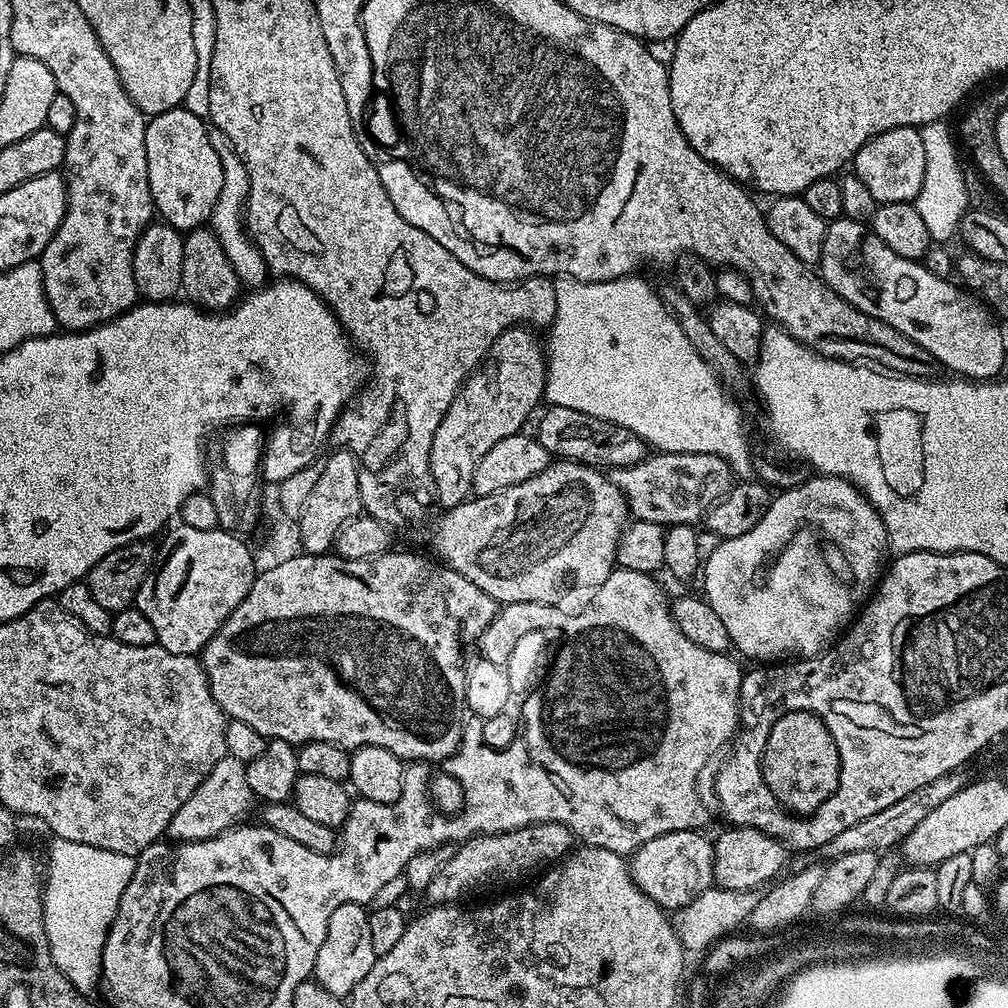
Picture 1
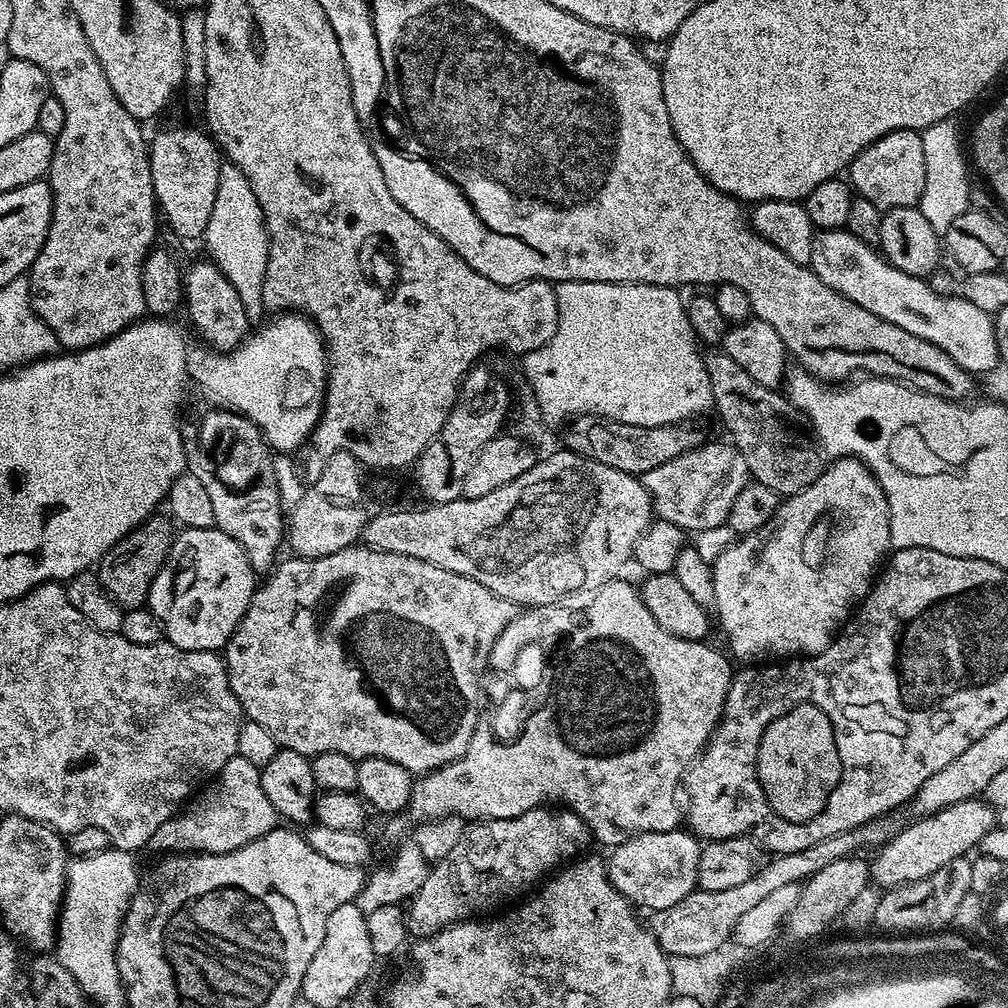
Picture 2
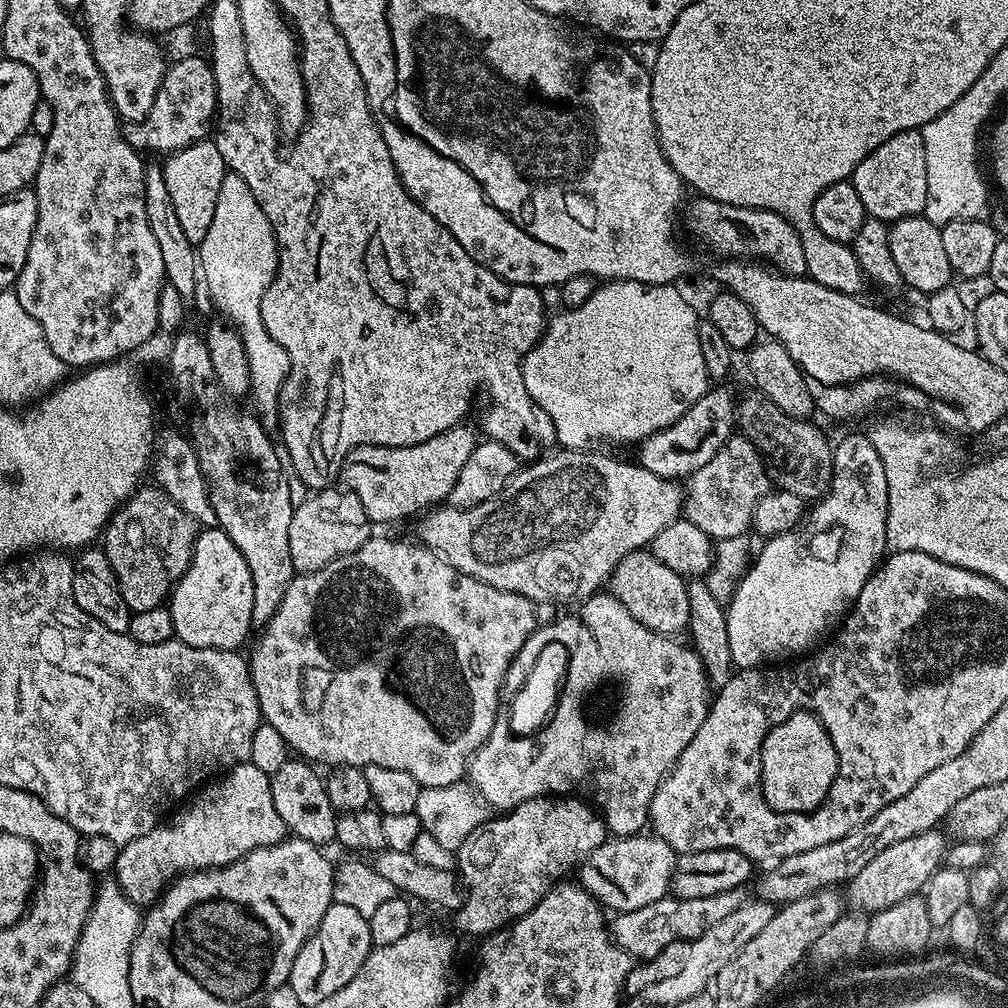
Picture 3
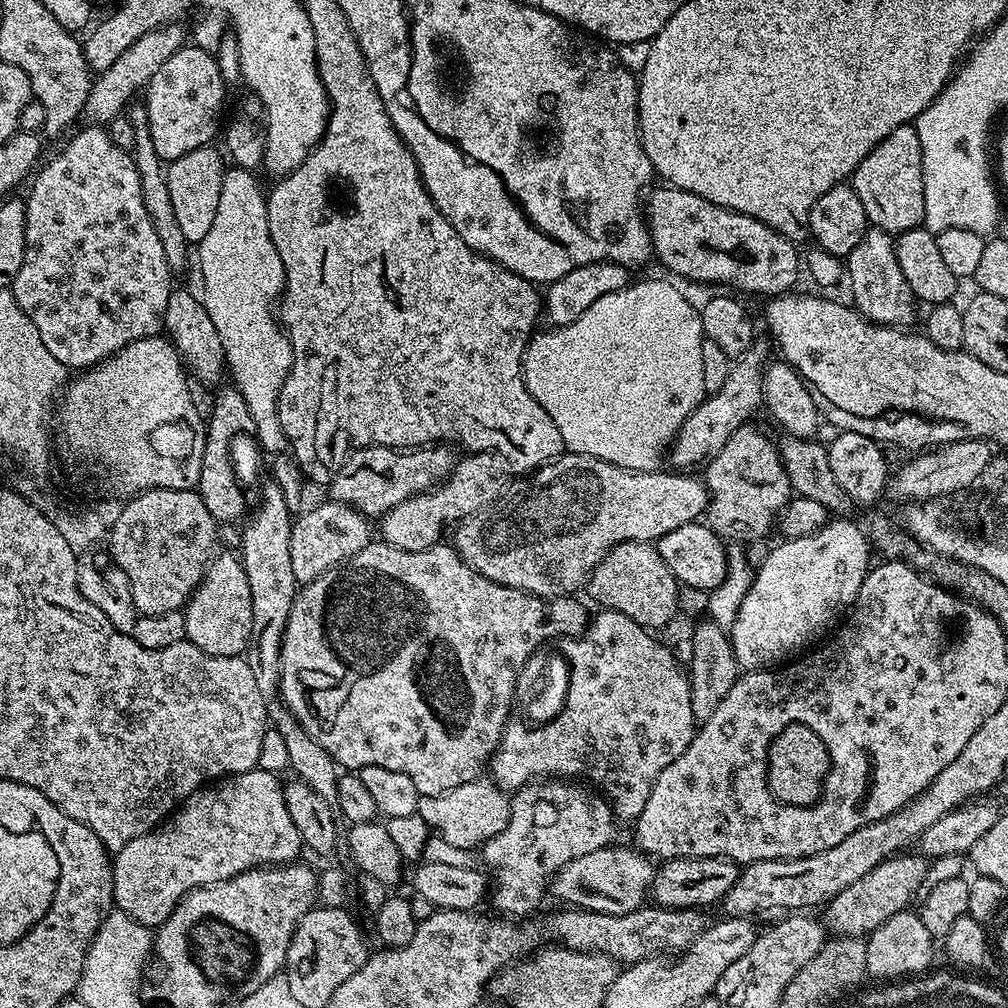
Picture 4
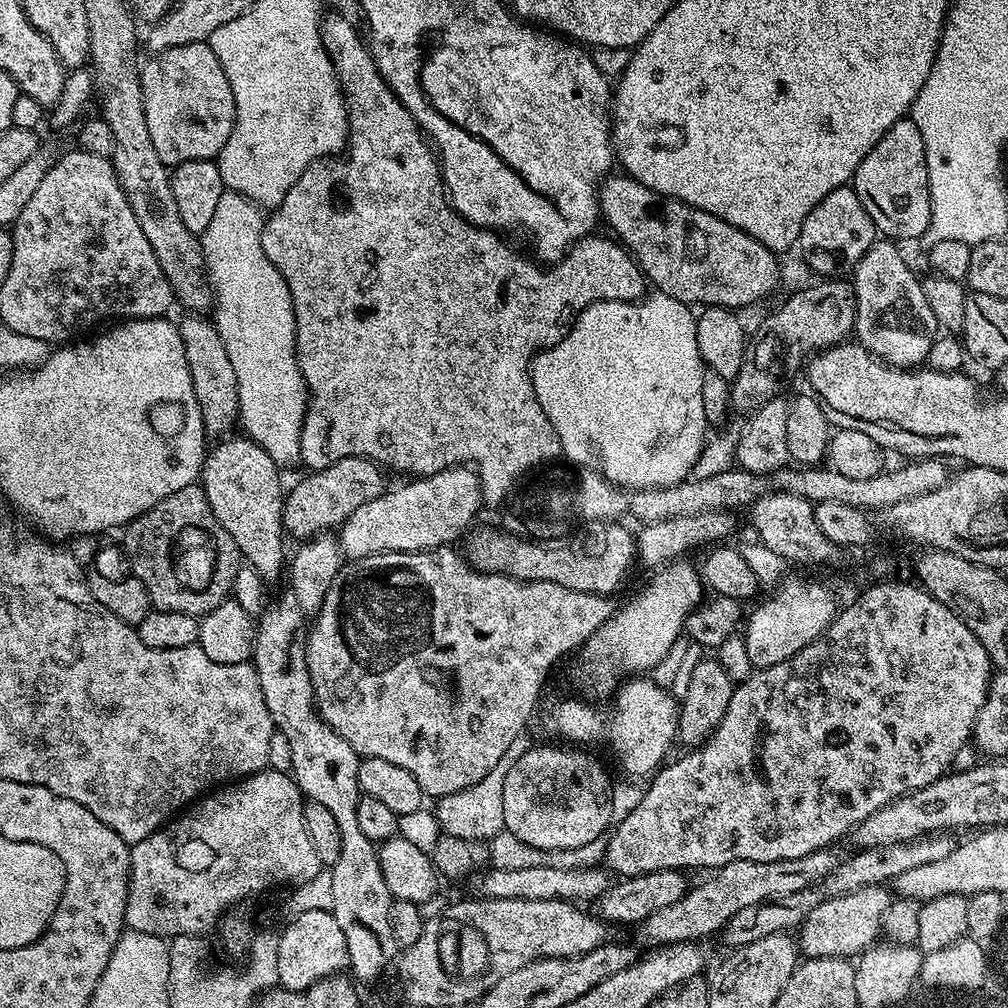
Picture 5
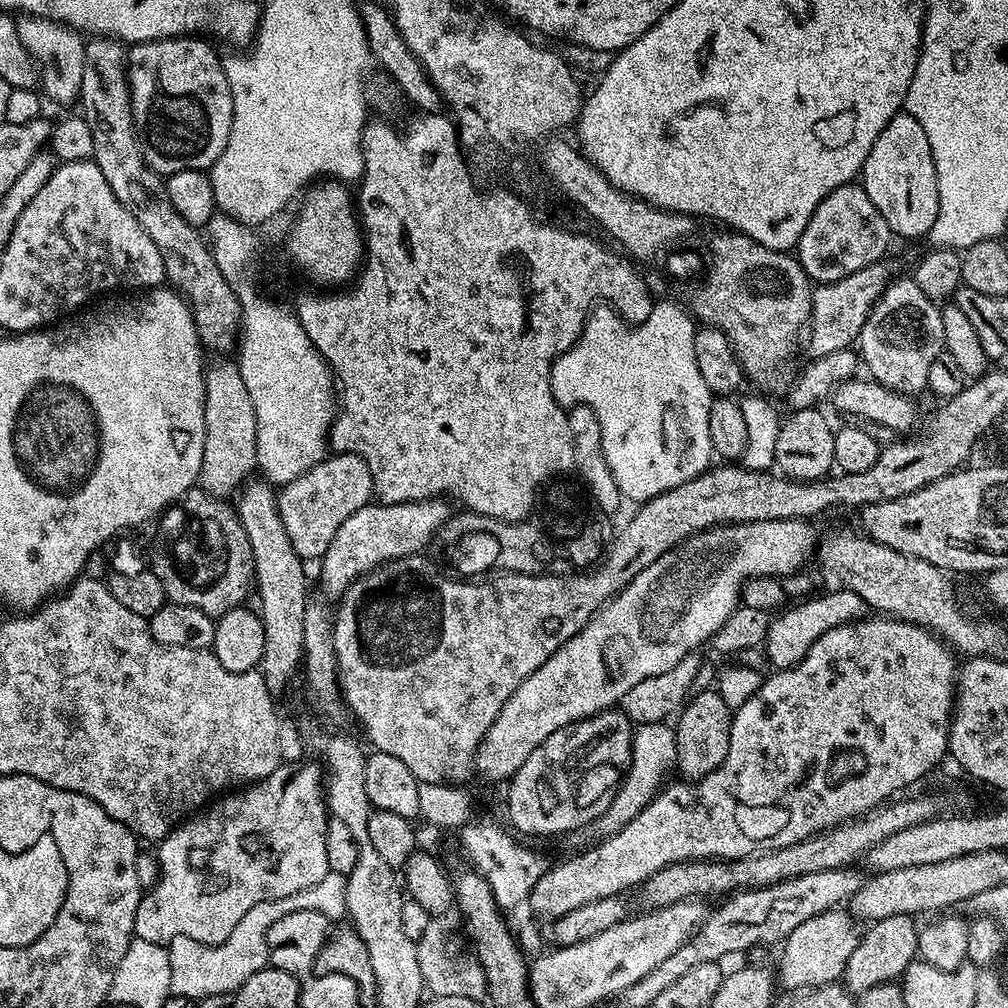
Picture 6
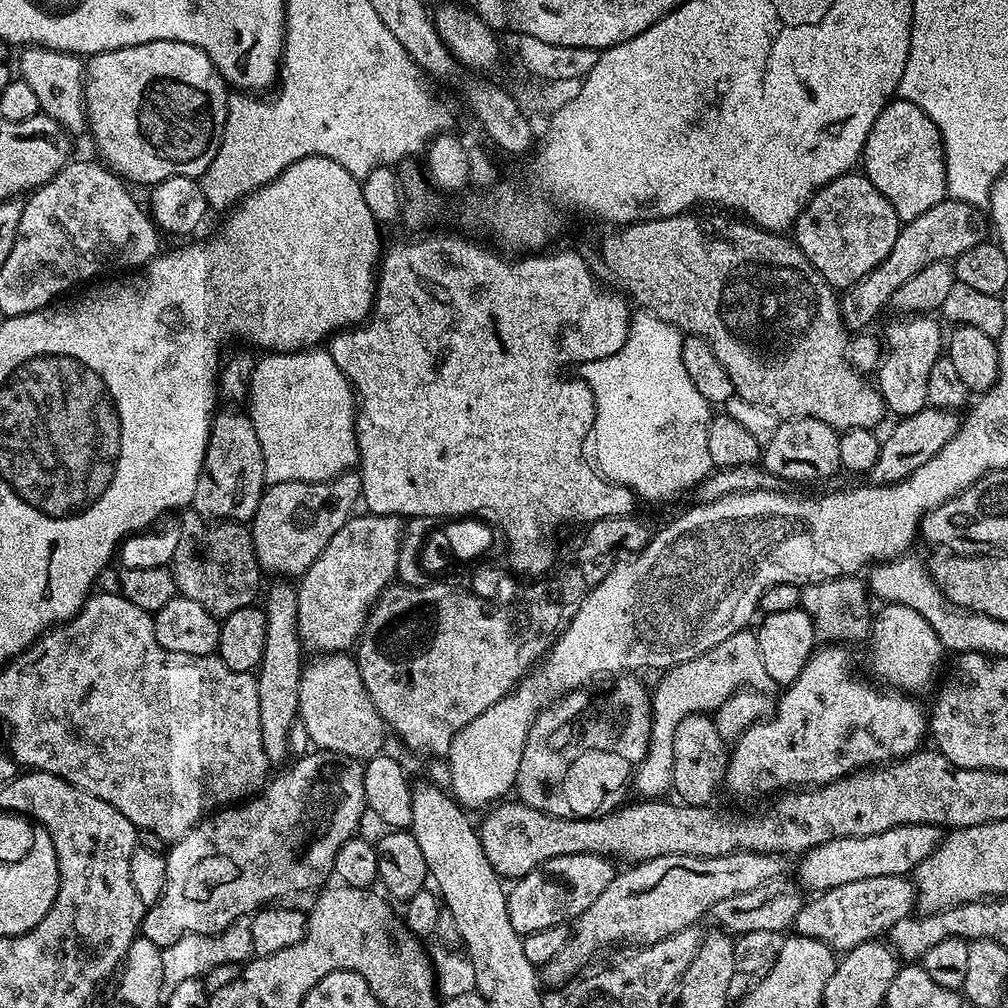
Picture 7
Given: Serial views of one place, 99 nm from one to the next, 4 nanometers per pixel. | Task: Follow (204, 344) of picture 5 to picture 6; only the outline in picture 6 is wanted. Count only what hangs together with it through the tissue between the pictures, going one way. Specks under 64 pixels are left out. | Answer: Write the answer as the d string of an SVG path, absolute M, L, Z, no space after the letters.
M226 358L213 361L204 369L204 449L198 484L212 496L228 498L257 471L256 419L239 363Z

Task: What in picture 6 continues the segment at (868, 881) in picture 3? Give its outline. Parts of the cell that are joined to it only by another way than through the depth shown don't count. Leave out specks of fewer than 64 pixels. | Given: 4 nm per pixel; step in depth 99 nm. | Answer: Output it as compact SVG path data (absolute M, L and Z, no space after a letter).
M829 910L809 918L807 922L802 922L802 926L798 926L798 930L794 930L794 934L790 934L788 939L783 941L784 953L780 956L780 976L778 972L779 987L781 984L782 987L788 988L784 990L803 990L837 983L843 977L850 954L853 954L854 948L858 946L861 935L861 925L847 910Z

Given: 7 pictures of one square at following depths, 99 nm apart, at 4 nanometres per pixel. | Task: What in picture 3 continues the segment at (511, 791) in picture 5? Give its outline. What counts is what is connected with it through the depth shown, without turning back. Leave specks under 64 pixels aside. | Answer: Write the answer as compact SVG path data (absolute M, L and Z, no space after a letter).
M555 795L539 796L527 800L517 808L505 811L497 820L489 819L470 833L458 849L458 876L466 889L459 908L455 909L457 933L469 932L472 936L487 937L525 916L543 896L565 879L568 871L584 863L598 846L609 839L610 833L603 816L591 803L580 798L557 798Z

